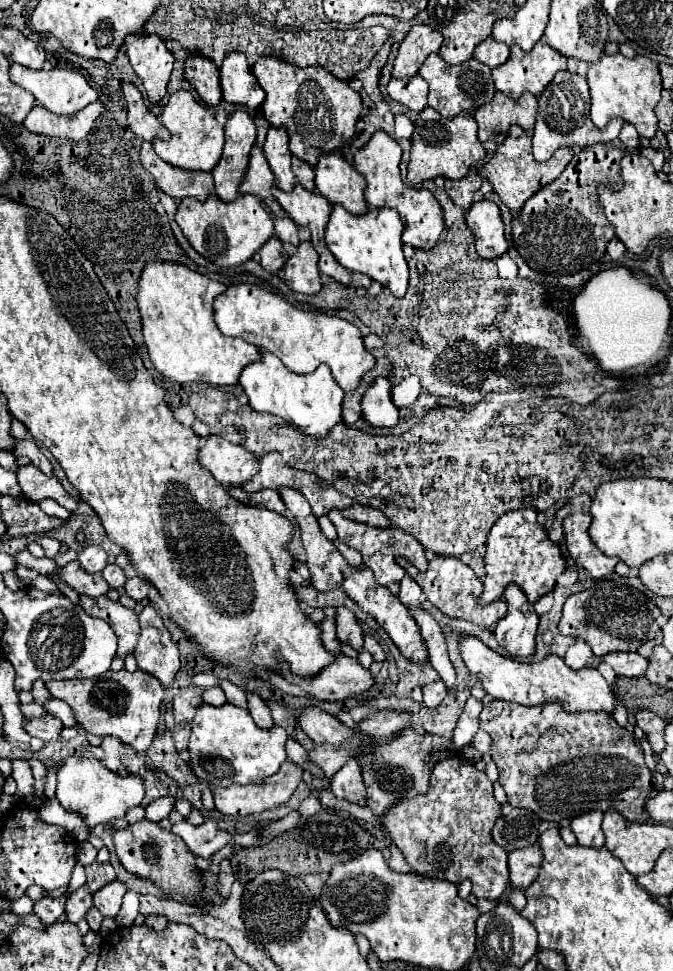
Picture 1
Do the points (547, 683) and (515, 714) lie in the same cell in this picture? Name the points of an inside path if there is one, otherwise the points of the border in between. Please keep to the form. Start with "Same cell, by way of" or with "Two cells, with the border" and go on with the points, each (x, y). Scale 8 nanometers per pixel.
Two cells, with the border (495, 699), (512, 701), (527, 707), (558, 702), (569, 713), (607, 712), (612, 714)

